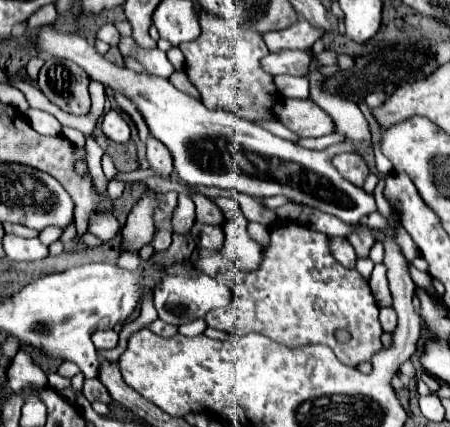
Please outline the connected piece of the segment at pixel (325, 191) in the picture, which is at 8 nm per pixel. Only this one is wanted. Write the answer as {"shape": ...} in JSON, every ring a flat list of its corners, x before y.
{"shape":[[43,26,39,28,35,46,51,56,75,60,91,78,107,84,113,92,127,96,141,112,151,136,171,152,177,176,191,186,217,186,253,198,281,194,299,204,333,214,347,224,357,224,363,216,377,210,373,194,345,180,331,164,331,156,349,152,347,144,335,144,325,150,297,146,271,134,253,120,239,118,231,110,207,108,201,98,177,90,169,78,113,64,101,56,91,42,77,34,63,34,55,32,51,26]]}

